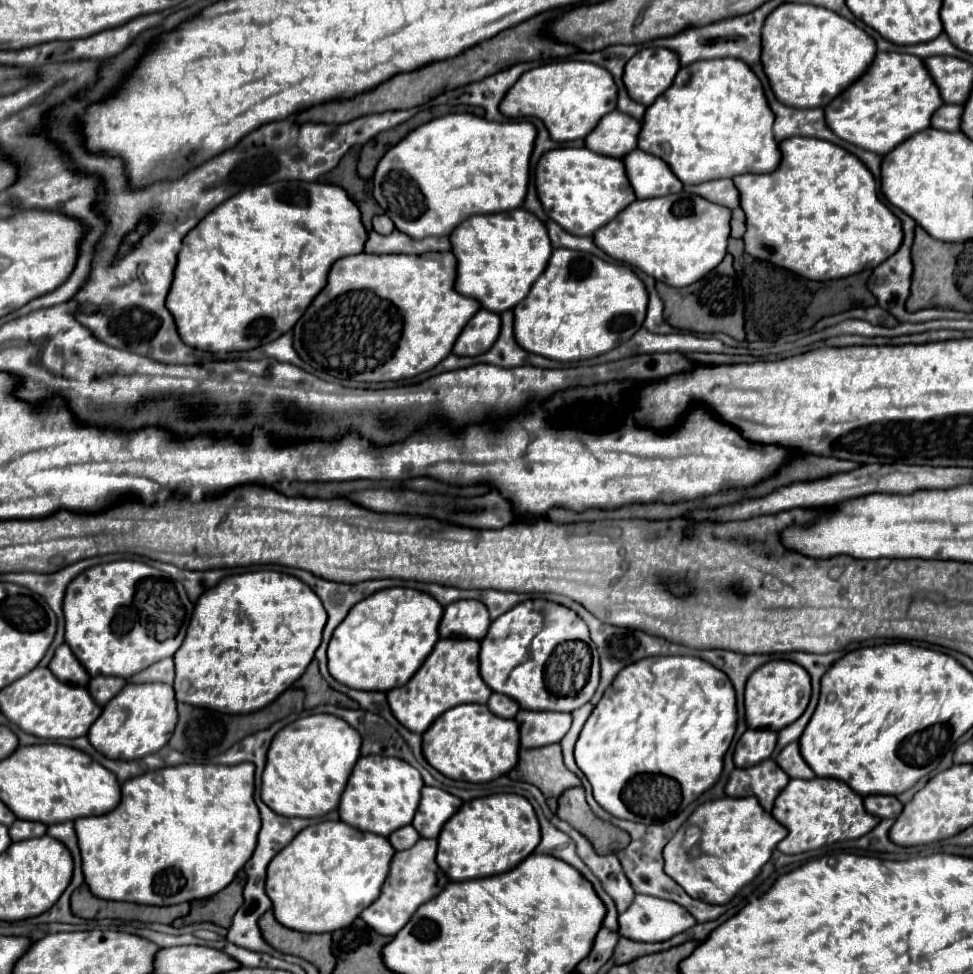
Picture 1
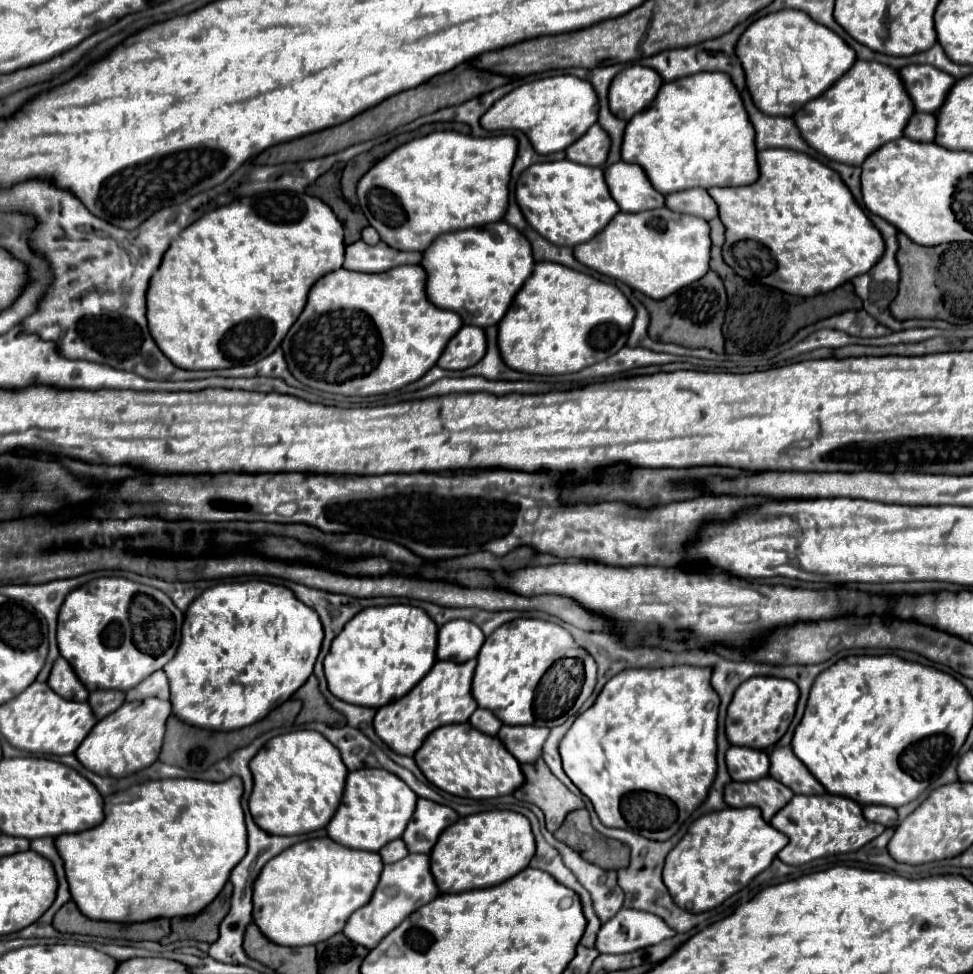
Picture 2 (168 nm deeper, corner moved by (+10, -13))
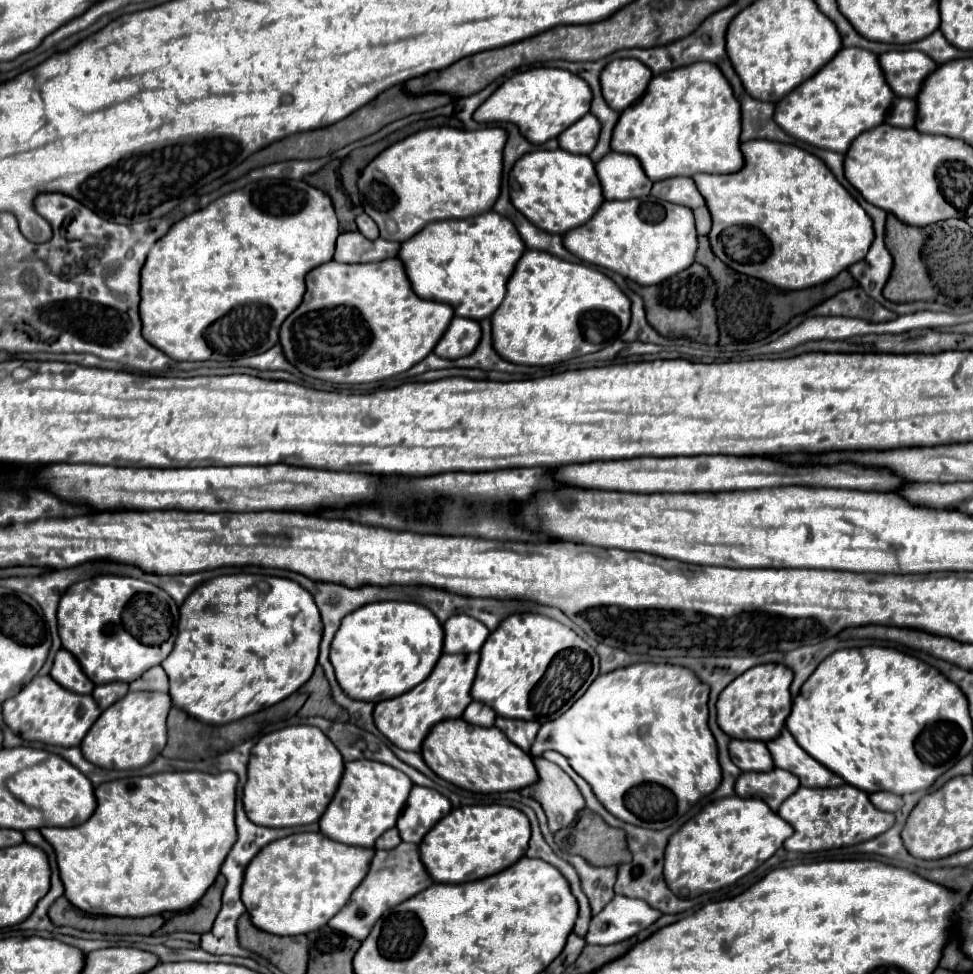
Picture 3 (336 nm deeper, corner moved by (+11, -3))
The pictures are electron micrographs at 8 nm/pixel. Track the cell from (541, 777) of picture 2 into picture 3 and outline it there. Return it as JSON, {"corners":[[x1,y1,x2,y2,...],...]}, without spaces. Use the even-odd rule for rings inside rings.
{"corners":[[534,757,534,765,540,781,532,785,532,797,542,805,550,831,556,833,576,819,578,811,584,807,584,797,576,783,558,765,544,757]]}

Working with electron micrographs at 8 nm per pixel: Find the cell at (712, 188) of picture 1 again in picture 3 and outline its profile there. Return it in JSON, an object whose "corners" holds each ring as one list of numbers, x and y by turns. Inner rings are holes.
{"corners":[[670,177,656,181,652,187,652,195,664,201,672,201,678,205,684,203,704,203,704,197,698,193,694,181,690,177]]}

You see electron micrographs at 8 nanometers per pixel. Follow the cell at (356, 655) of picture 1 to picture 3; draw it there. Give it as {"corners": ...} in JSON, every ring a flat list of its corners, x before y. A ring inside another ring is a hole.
{"corners":[[380,601,344,619,332,641,330,661,348,697,378,703,414,689,432,673,442,655,442,637,442,625,430,609,418,603]]}

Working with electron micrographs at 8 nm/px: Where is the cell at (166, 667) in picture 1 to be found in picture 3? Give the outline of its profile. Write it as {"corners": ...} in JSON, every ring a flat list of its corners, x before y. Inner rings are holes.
{"corners":[[160,665,152,667,130,683,130,691,168,691,168,675]]}

